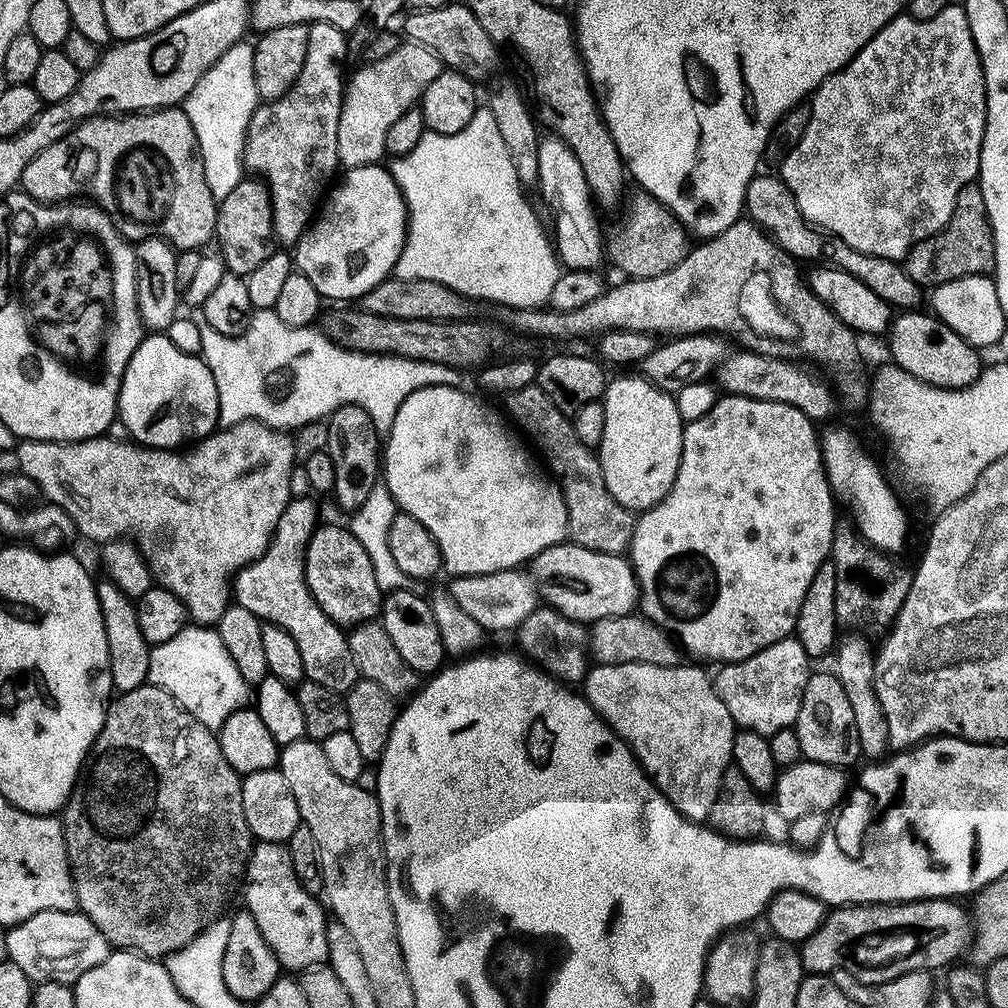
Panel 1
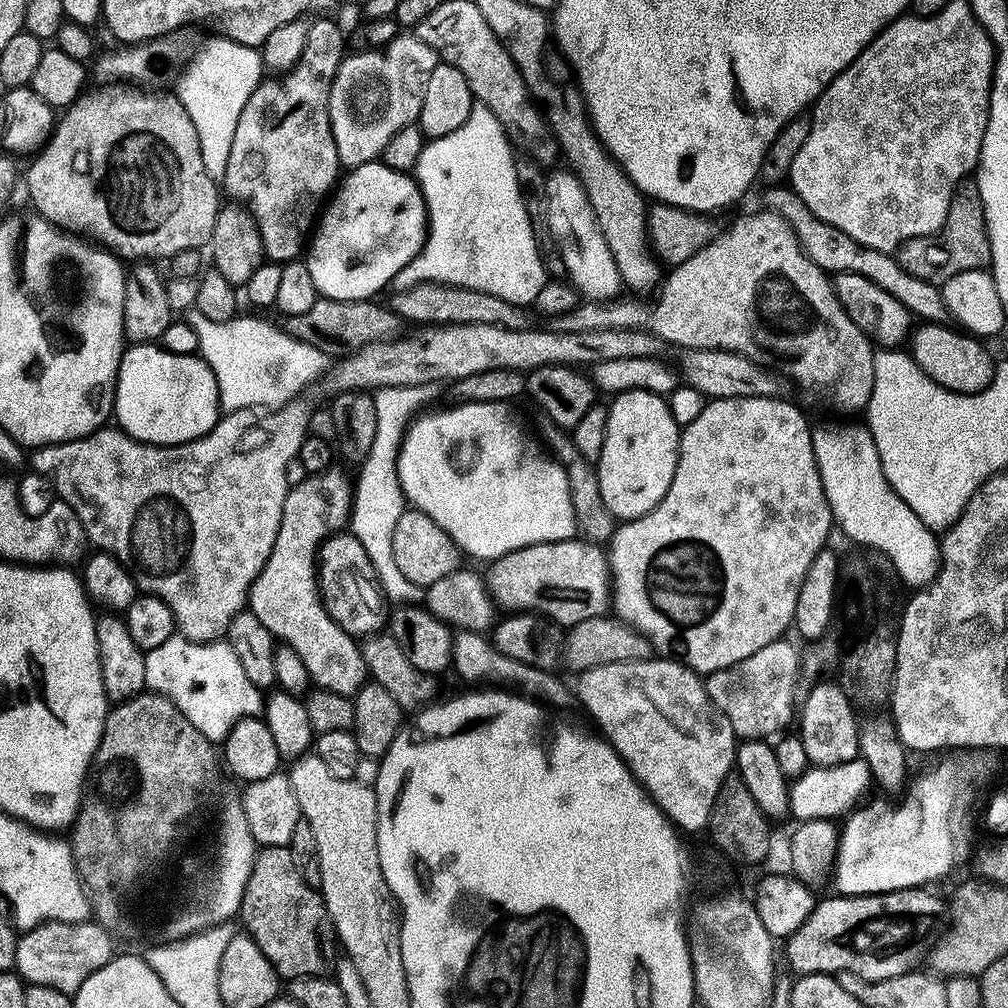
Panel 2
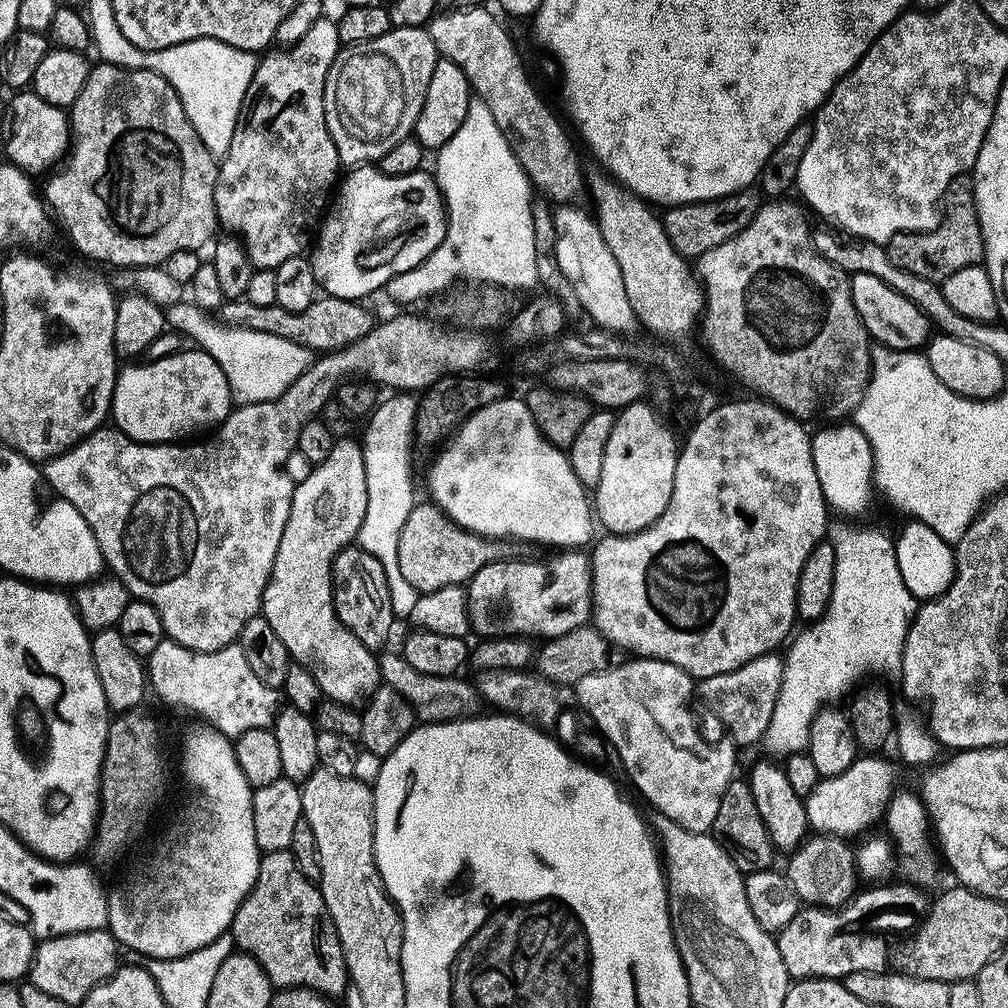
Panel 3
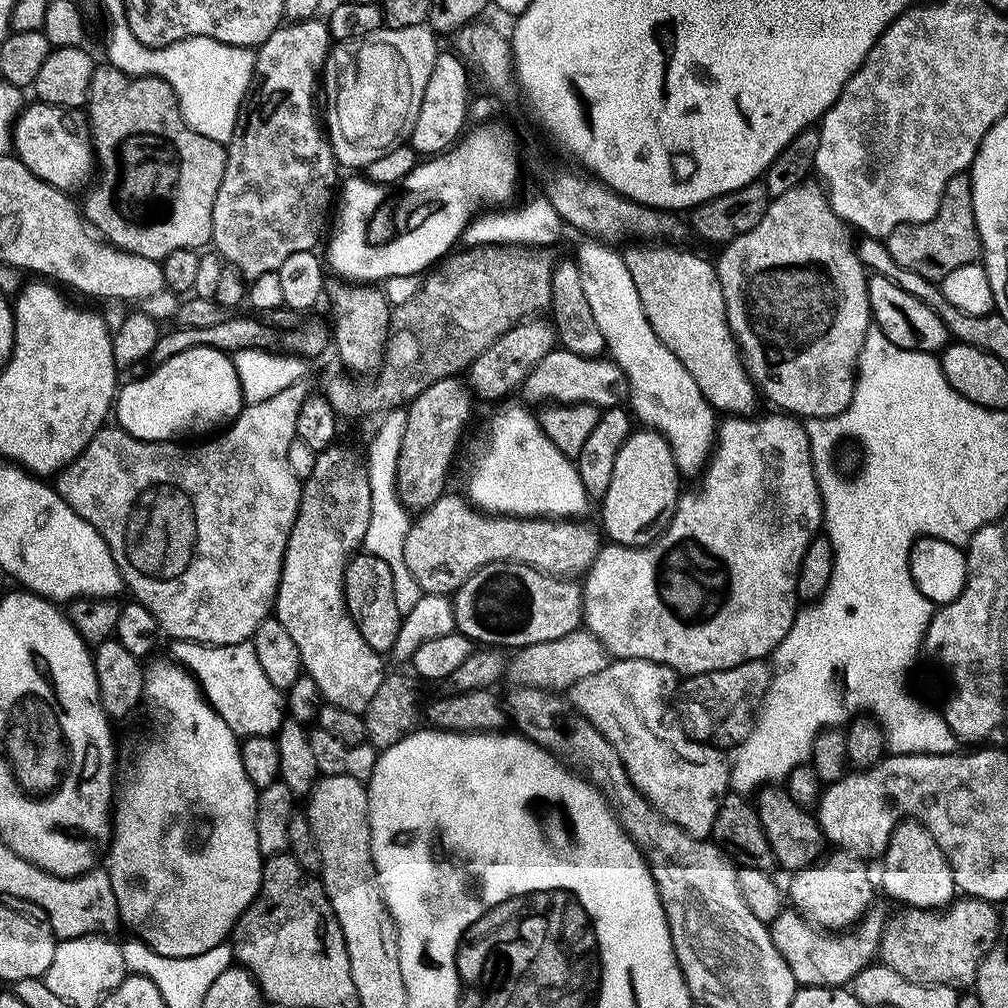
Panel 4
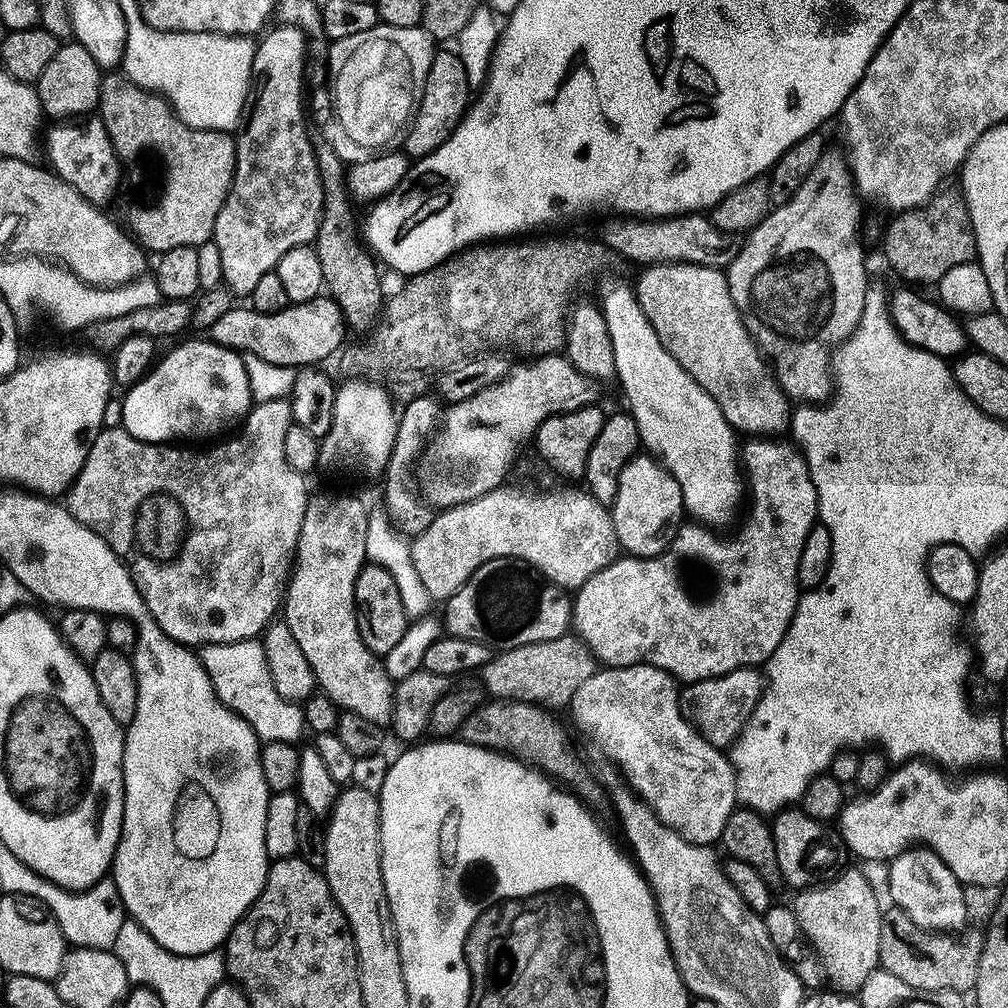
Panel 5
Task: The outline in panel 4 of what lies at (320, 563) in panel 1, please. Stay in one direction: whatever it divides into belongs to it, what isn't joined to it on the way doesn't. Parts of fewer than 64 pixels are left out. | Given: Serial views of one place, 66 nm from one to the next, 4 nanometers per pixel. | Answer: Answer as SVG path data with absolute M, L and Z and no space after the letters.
M365 550L353 555L344 566L344 601L352 621L358 626L358 634L366 638L373 653L391 653L398 638L402 615L394 598L394 577L386 562L371 556Z

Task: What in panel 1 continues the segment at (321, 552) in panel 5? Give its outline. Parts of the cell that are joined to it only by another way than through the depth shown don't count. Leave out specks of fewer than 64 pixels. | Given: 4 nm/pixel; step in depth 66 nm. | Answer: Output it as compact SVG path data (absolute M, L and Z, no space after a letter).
M312 498L289 500L282 510L282 518L276 523L272 539L268 541L267 550L236 573L232 596L239 607L250 610L269 625L283 628L294 642L298 642L298 654L302 654L307 679L333 690L347 690L358 679L352 656L348 653L348 636L341 625L334 623L317 606L304 581L304 552L317 524L316 504Z

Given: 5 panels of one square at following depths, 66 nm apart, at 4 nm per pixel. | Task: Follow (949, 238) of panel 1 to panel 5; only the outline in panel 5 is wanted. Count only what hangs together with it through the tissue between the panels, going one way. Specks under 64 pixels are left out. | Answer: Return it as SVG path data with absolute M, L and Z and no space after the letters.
M948 187L937 188L928 203L920 208L895 213L884 232L884 256L889 266L904 279L901 281L909 285L939 285L946 270L954 270L954 266L969 263L976 256L976 235L963 191L959 187Z

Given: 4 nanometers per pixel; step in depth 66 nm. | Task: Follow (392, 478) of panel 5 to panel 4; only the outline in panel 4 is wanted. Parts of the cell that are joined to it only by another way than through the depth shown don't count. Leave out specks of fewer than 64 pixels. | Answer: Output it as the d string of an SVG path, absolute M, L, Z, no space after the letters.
M448 377L432 383L407 405L406 426L403 428L402 446L399 448L397 462L396 492L401 504L409 513L422 513L445 495L448 468L470 416L472 400L474 401L471 389L461 379Z

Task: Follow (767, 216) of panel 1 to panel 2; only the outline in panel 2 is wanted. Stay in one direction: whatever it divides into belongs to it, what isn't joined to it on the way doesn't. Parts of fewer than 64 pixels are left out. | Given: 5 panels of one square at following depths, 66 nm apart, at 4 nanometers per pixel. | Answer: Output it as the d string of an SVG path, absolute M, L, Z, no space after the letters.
M768 186L763 189L764 204L767 211L778 214L787 224L792 227L802 250L814 262L829 274L862 274L862 278L870 278L874 286L886 290L890 298L898 298L902 306L912 313L917 321L930 324L948 324L950 317L948 308L944 305L944 293L937 285L926 282L922 278L914 278L914 274L906 274L902 266L898 266L895 255L891 252L870 249L862 242L854 242L850 234L838 230L838 226L830 226L822 222L802 202L802 198L791 186Z

